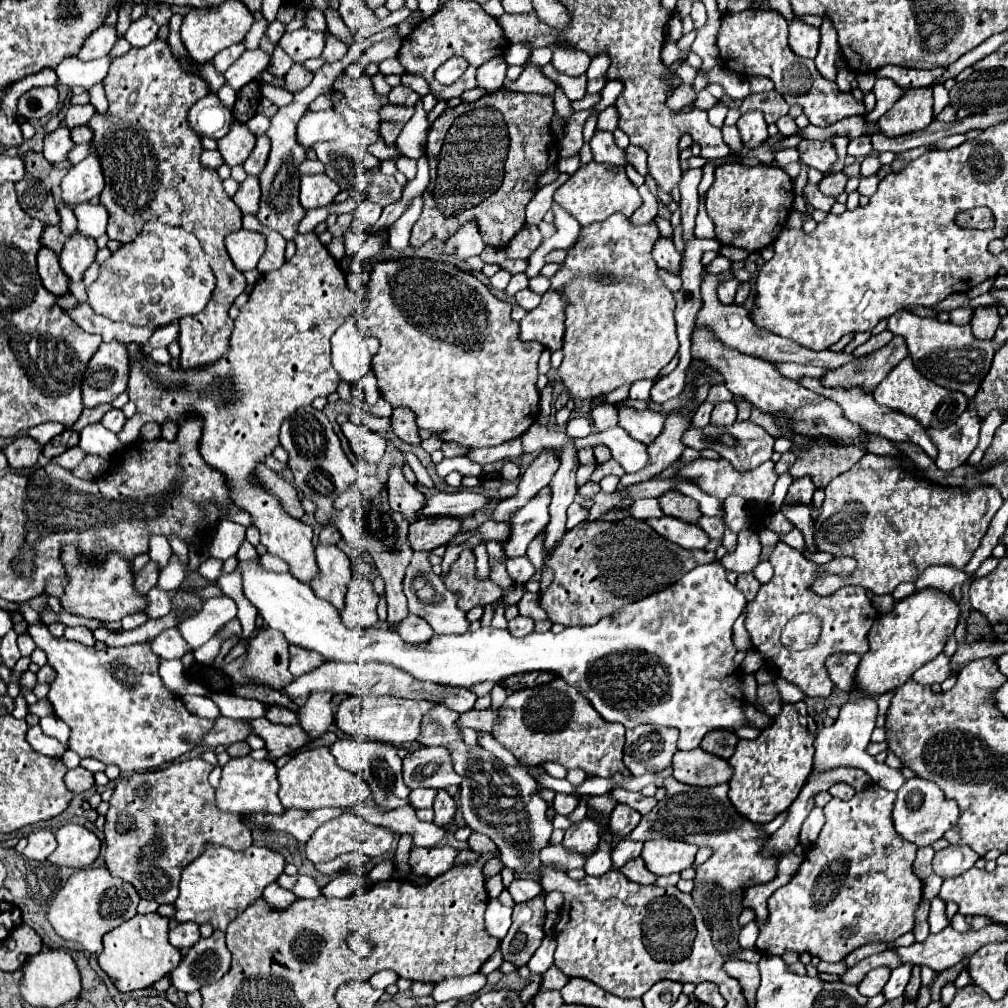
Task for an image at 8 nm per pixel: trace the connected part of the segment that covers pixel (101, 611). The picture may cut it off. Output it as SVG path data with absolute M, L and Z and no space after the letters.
M77 547L61 549L61 563L69 567L69 583L65 585L59 603L67 613L97 621L121 621L125 615L145 611L145 595L133 591L135 575L131 563L125 563L119 555L109 555L101 567L89 567L89 563L81 563L79 559Z

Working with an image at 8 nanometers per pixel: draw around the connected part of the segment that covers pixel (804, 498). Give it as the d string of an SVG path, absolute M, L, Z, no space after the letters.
M801 477L801 479L797 479L797 481L791 483L785 503L787 503L787 505L797 505L797 503L801 503L801 505L811 505L813 493L815 493L813 481L811 481L809 477Z

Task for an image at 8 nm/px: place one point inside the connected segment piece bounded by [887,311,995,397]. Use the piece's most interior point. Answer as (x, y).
(948, 354)

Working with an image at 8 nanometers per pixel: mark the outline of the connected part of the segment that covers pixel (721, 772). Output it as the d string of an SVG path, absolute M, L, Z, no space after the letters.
M703 749L675 751L673 755L673 777L681 783L695 787L713 787L727 783L733 775L731 765L717 755Z

